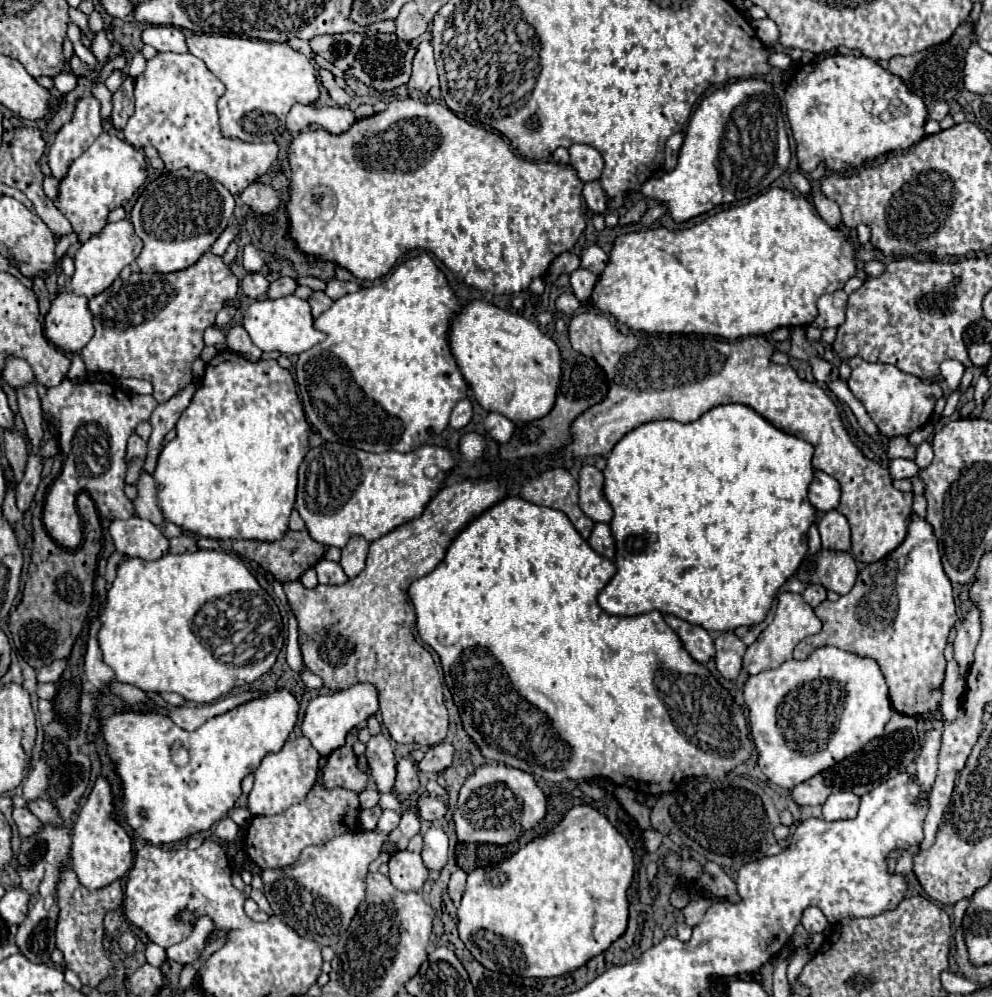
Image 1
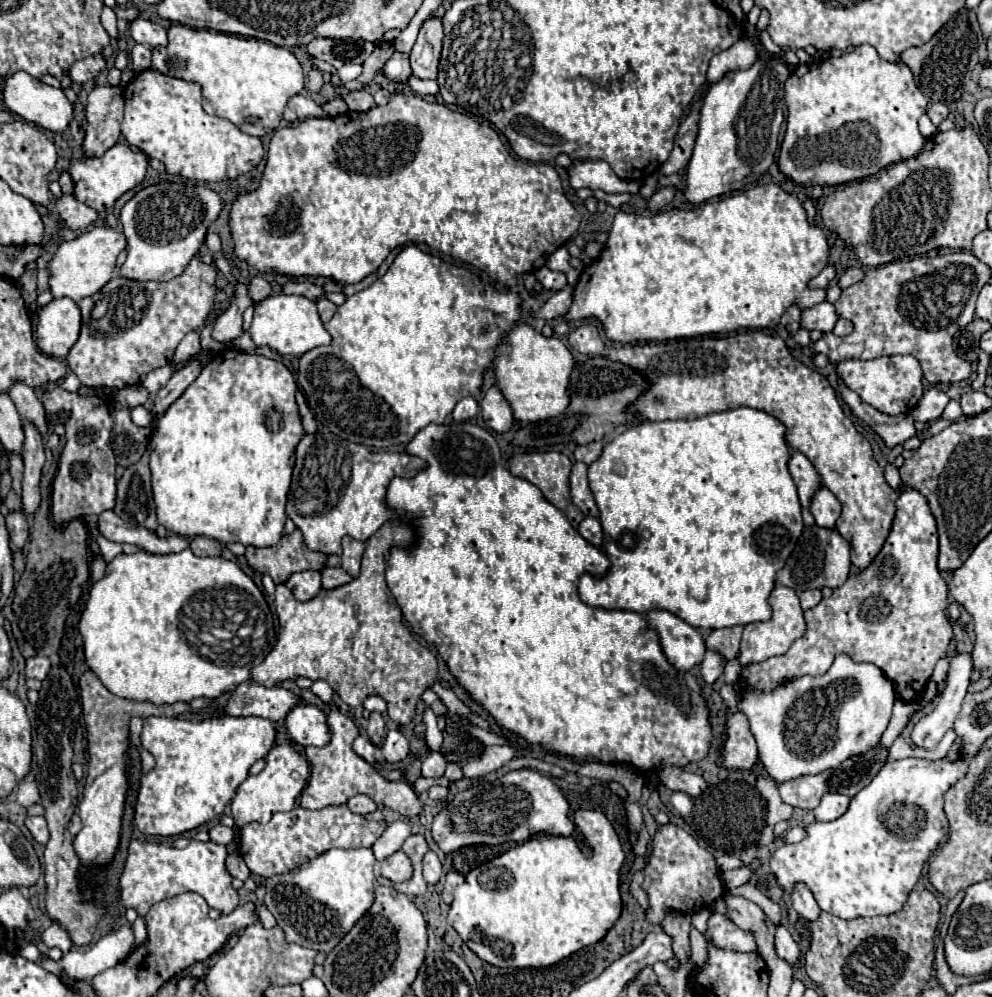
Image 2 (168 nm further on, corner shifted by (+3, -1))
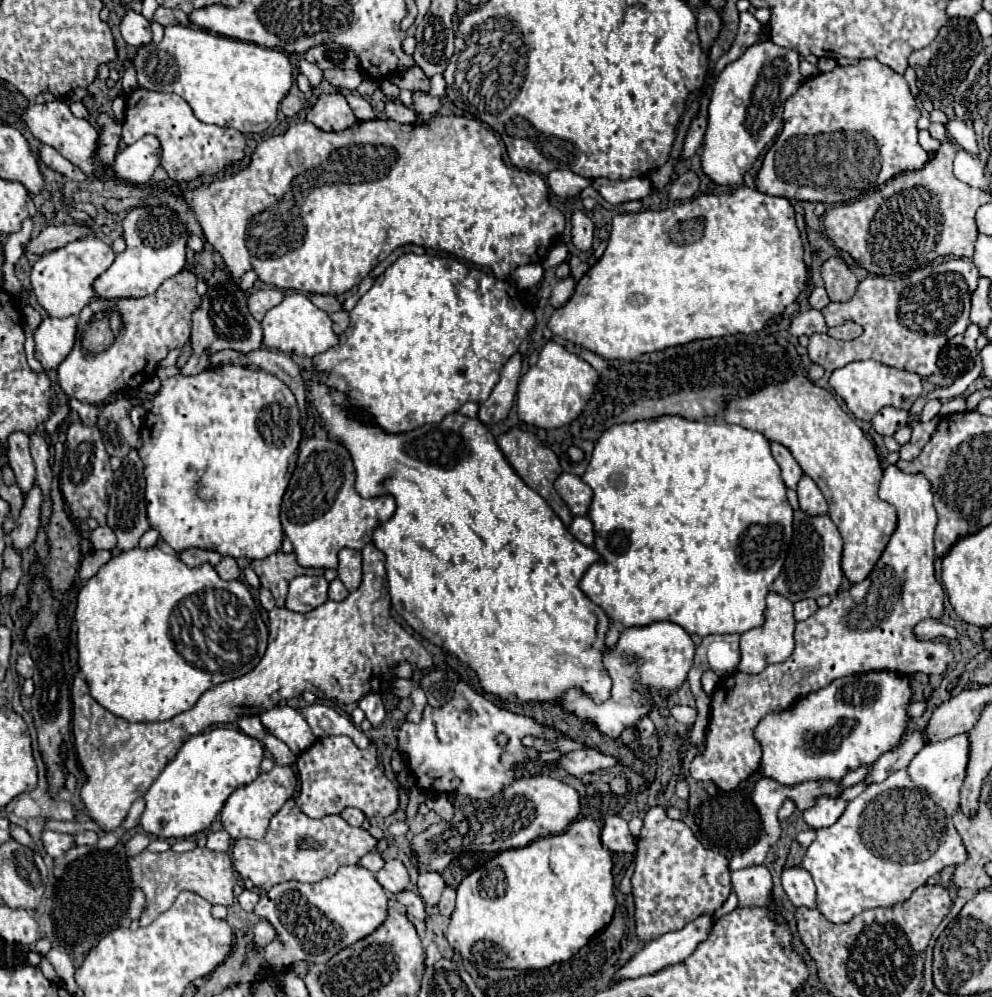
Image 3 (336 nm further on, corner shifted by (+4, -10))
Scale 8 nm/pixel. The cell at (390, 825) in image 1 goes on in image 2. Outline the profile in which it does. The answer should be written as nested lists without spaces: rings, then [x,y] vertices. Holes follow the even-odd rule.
[[[327,805],[317,811],[293,807],[287,813],[275,813],[275,817],[269,823],[245,825],[241,829],[239,851],[251,873],[267,879],[277,873],[287,873],[333,847],[371,847],[385,829],[385,821],[367,821],[363,815],[351,813],[347,805]]]

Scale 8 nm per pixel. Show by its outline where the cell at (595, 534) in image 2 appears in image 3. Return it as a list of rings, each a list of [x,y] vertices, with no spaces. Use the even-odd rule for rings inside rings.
[[[574,516],[572,524],[568,526],[568,530],[586,546],[594,544],[594,530],[592,530],[592,522],[586,516]]]

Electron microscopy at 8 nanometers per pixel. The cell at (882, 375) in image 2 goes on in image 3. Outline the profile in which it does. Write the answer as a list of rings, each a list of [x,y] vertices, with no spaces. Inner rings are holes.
[[[862,360],[862,362],[850,362],[838,370],[832,372],[830,376],[830,386],[842,400],[846,402],[848,410],[858,418],[858,420],[872,420],[872,416],[882,408],[882,406],[898,406],[902,410],[910,410],[916,398],[922,392],[922,380],[918,374],[898,370],[874,360]]]

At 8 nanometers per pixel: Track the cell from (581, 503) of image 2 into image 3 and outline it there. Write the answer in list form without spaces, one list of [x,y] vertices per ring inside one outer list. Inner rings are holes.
[[[560,474],[554,482],[554,488],[562,496],[562,500],[568,504],[570,512],[574,516],[586,516],[588,506],[592,502],[592,490],[582,482],[580,476],[574,474]]]

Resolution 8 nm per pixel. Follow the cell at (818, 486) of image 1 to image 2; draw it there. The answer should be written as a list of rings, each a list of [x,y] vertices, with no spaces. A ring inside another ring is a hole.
[[[793,451],[793,457],[789,461],[789,471],[795,479],[795,485],[799,489],[799,499],[803,507],[809,507],[815,493],[823,487],[821,483],[821,475],[817,473],[817,469],[813,467],[813,463],[799,451]]]

